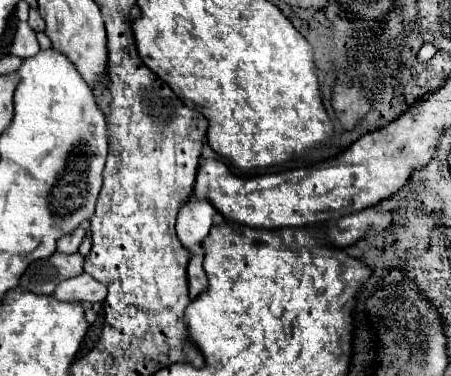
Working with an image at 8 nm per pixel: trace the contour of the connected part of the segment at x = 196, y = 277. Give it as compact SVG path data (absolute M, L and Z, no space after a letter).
M193 255L187 269L189 277L189 295L197 299L207 289L207 275L203 271L203 255Z

